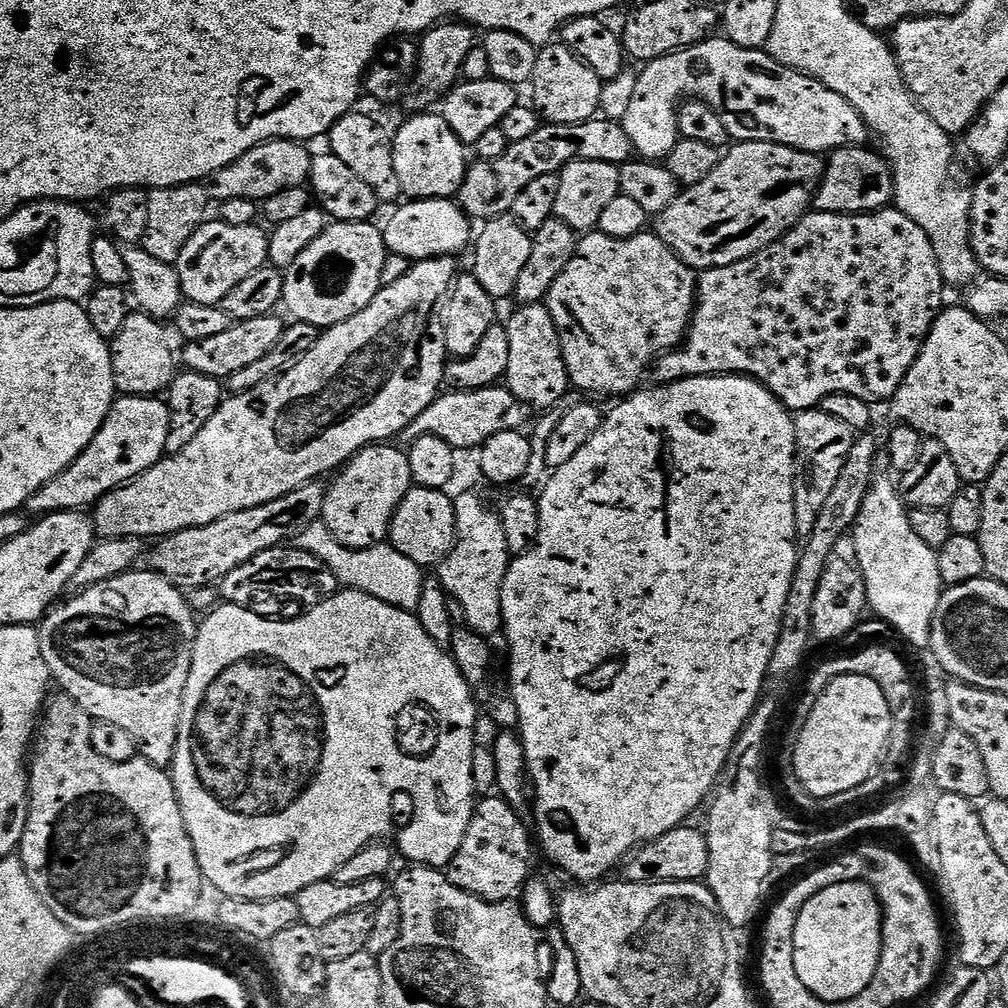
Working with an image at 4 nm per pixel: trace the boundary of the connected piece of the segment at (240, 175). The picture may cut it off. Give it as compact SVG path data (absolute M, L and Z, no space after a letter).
M268 140L250 149L242 158L222 166L206 181L208 198L212 202L223 202L230 198L250 198L262 202L282 190L303 188L312 179L312 157L309 145L298 140Z

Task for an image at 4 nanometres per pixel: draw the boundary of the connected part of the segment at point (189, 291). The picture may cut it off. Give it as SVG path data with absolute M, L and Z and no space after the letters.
M209 219L186 242L182 249L182 258L176 263L176 273L182 282L185 301L194 304L220 305L238 286L238 282L250 278L259 268L269 263L267 231L260 229L259 223L250 226L230 226L222 219Z

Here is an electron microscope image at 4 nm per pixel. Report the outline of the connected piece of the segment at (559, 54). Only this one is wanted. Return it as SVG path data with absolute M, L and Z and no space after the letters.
M549 42L537 51L532 88L531 107L540 113L541 121L550 124L586 122L599 113L604 85L598 74L582 58L578 58L562 42Z

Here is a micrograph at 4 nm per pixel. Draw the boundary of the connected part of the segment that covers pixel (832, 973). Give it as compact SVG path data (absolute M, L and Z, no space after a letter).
M847 880L814 894L814 898L810 898L810 902L806 902L798 914L798 922L794 926L794 970L798 970L802 986L806 986L806 990L818 998L830 1002L849 1000L862 994L880 967L881 919L880 903L872 885L867 882Z

